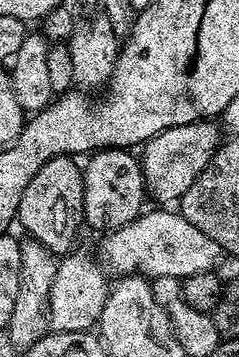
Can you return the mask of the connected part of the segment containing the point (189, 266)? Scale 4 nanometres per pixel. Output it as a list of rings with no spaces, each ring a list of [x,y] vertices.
[[[153,208],[150,214],[149,211],[143,212],[138,218],[131,220],[131,224],[118,230],[108,231],[102,238],[105,239],[101,242],[99,261],[102,267],[113,276],[128,276],[138,273],[148,276],[150,279],[159,276],[175,276],[184,280],[199,272],[216,271],[223,257],[221,246],[215,244],[215,240],[211,240],[211,236],[199,232],[199,228],[195,228],[195,224],[188,222],[180,212],[174,212],[169,208]]]

